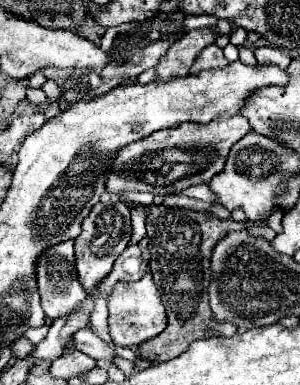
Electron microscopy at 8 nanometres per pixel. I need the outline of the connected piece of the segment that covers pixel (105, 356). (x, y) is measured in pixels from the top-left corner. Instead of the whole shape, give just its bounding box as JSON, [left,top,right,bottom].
[73,326,115,364]

